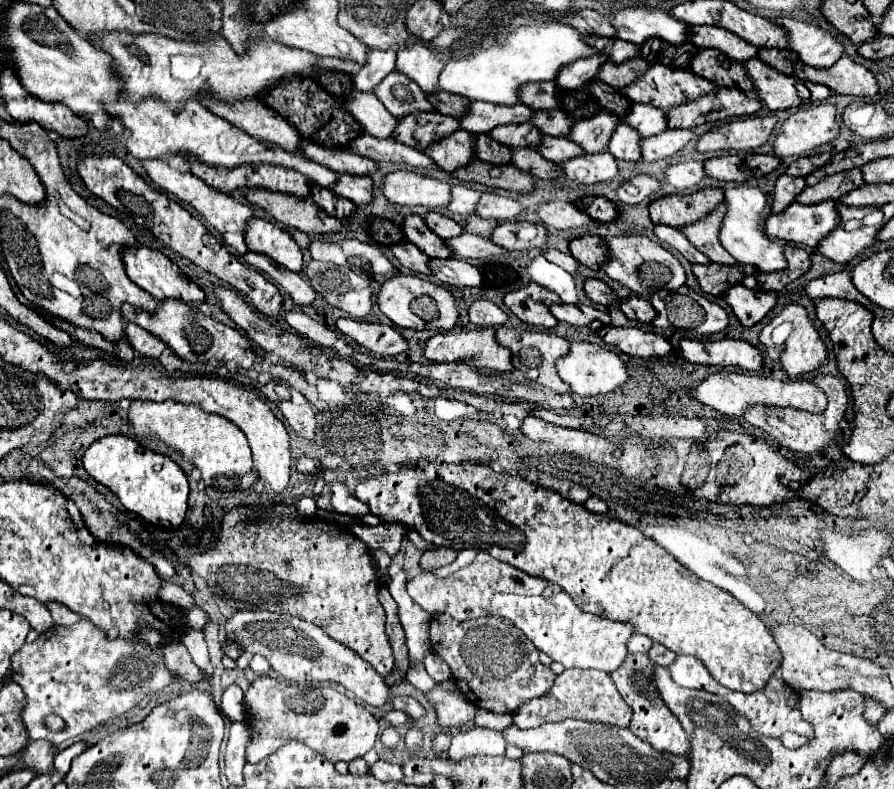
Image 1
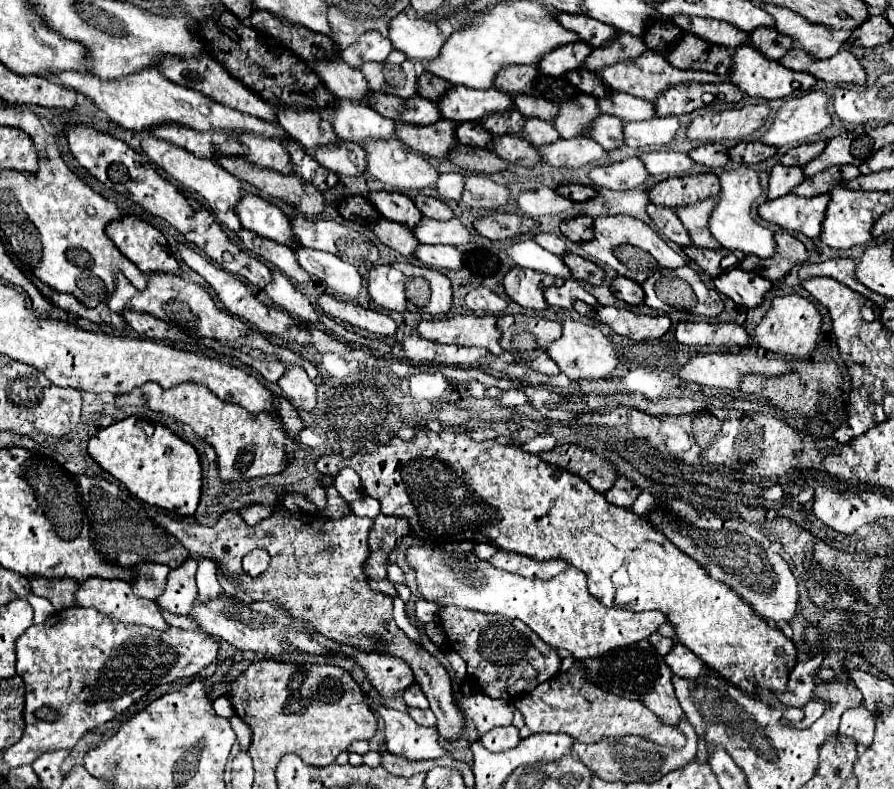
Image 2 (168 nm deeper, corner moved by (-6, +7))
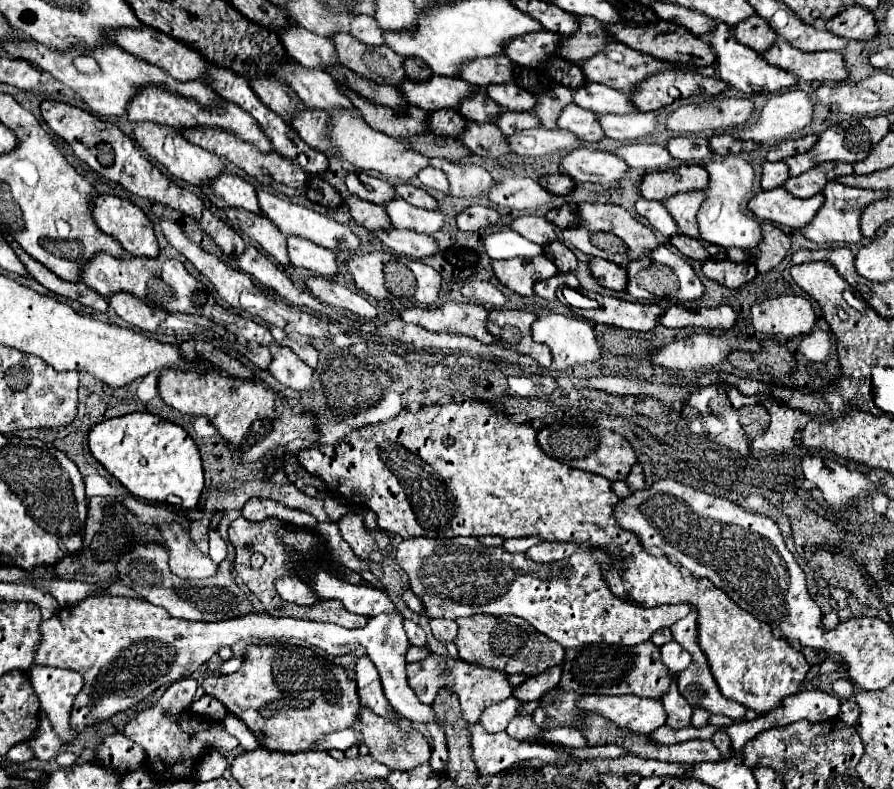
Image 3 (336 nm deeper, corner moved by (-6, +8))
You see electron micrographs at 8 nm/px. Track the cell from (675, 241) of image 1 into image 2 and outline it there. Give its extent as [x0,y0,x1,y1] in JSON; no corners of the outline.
[647,203,691,247]

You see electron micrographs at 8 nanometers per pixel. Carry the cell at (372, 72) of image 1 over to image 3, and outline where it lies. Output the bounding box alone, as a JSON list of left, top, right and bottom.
[351,16,383,46]

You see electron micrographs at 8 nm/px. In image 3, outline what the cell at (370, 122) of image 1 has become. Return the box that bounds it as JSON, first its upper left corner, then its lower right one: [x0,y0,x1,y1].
[279,26,339,70]

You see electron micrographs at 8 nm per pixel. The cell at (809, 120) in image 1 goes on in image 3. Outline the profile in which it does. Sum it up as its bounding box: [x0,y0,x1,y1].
[735,92,815,142]

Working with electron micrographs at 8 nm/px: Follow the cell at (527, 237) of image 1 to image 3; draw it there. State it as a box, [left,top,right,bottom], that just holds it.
[457,206,501,232]

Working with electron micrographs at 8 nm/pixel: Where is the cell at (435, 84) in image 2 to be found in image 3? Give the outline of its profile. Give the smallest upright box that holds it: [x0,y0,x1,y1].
[405,58,433,82]

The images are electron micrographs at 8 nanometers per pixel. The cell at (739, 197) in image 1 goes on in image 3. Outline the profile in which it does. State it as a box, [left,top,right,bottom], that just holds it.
[697,156,761,248]

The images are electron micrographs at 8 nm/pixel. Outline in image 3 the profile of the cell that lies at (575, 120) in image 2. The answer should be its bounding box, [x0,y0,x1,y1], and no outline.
[535,86,573,130]

